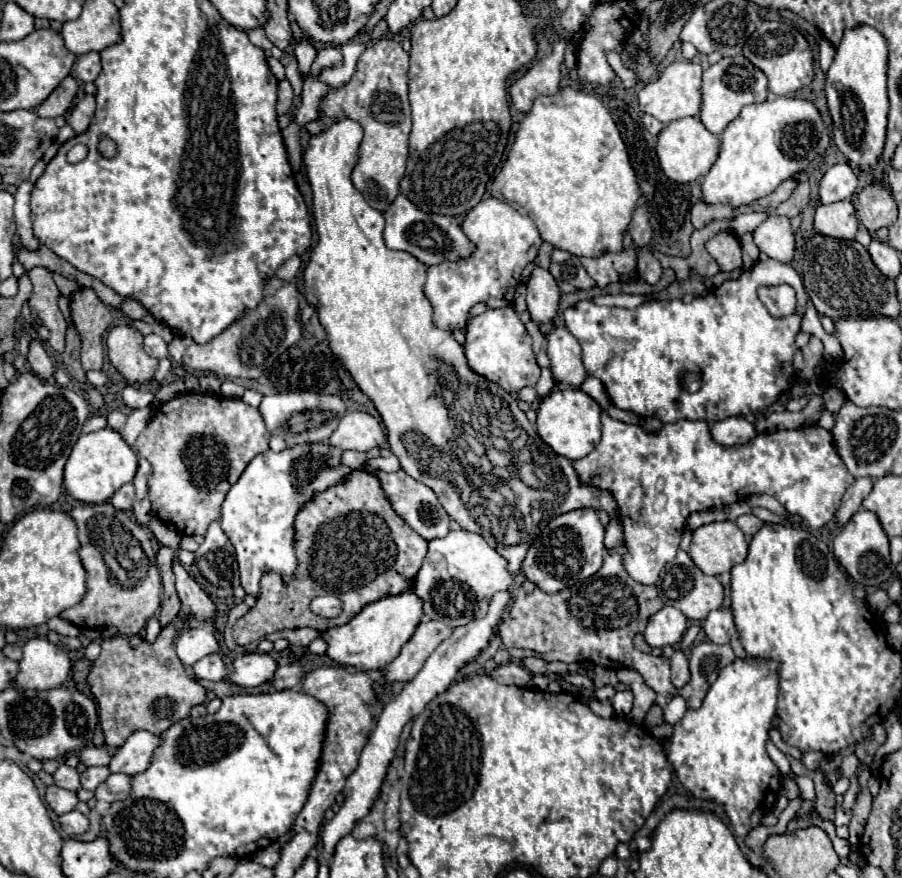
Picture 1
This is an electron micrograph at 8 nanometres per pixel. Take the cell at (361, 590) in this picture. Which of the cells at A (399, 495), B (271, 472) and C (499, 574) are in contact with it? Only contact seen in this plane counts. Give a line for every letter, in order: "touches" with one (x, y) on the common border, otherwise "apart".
A: touches (395, 511)
B: touches (295, 537)
C: touches (422, 562)

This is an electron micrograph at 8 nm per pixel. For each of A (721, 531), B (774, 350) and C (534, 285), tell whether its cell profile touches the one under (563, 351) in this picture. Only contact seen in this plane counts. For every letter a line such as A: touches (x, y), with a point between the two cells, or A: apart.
A: apart
B: touches (579, 344)
C: touches (550, 328)

